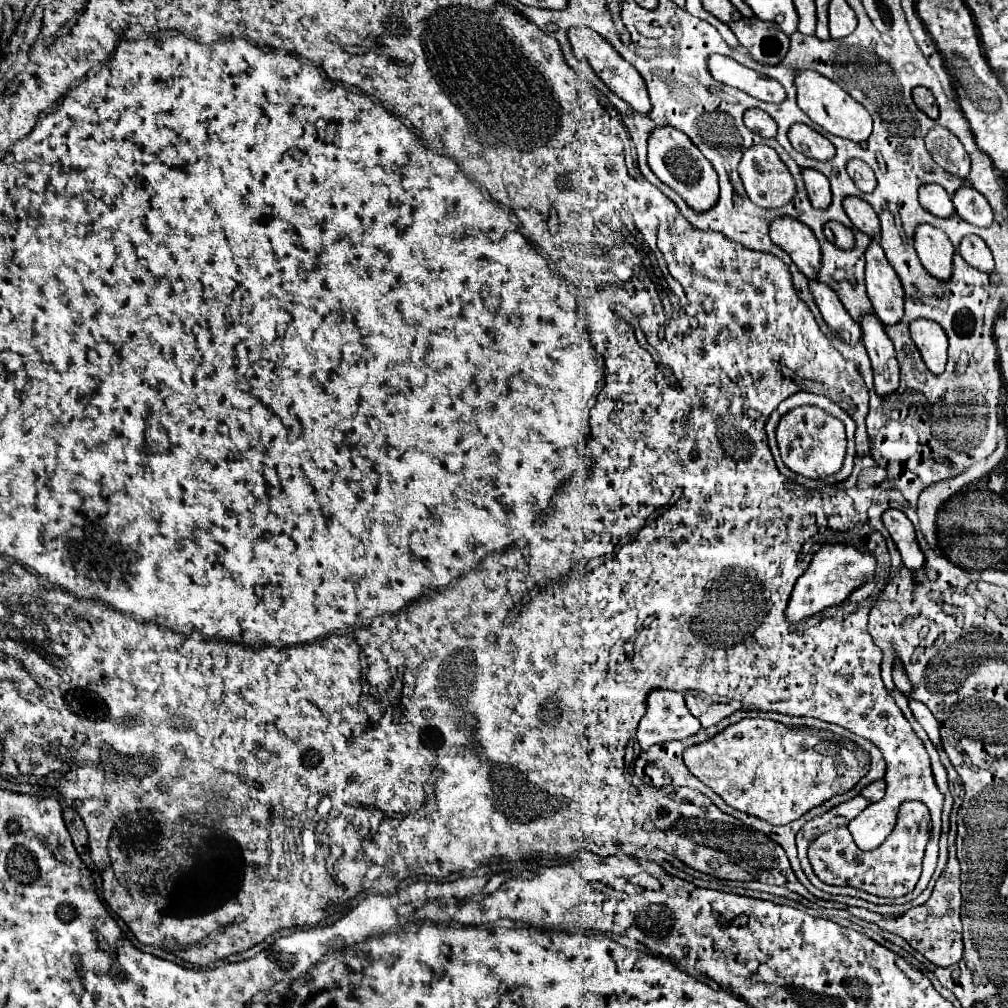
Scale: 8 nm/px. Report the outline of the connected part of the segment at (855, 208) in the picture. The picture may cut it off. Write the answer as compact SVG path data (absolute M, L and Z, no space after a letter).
M847 196L843 200L843 208L847 212L847 216L851 218L853 226L861 232L867 232L869 236L877 236L879 234L879 220L875 210L861 198L857 196Z

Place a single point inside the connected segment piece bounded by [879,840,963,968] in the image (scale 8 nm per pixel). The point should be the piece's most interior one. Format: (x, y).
(934, 929)

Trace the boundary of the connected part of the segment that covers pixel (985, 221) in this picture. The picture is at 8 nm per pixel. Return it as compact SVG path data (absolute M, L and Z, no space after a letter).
M963 186L953 194L953 204L955 204L955 212L975 224L975 226L989 226L993 222L993 210L989 206L989 202L985 200L985 196L981 196L975 188L971 186Z

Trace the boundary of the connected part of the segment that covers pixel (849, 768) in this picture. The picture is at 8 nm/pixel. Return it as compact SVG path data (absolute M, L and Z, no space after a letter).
M743 718L683 752L685 766L729 806L769 824L785 826L837 794L849 792L867 772L871 756L853 740L829 730L793 728L763 718Z

